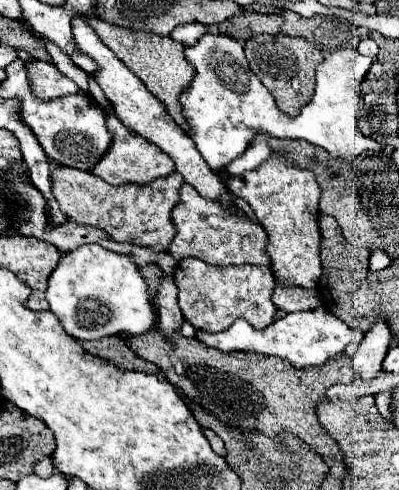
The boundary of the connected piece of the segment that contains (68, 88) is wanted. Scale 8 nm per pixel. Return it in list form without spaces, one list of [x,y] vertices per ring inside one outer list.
[[[27,62],[31,86],[37,98],[53,100],[57,96],[77,94],[79,86],[65,78],[53,64],[49,62]]]

